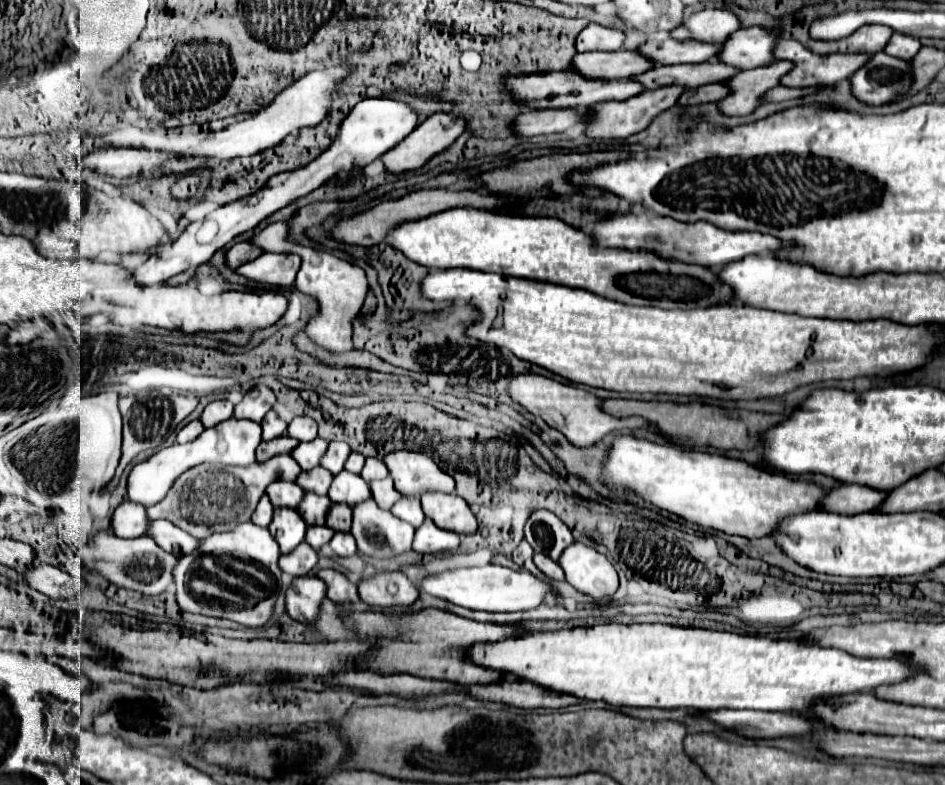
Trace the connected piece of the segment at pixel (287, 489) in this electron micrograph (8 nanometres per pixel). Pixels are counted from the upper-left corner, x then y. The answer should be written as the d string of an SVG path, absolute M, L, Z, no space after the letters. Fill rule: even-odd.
M275 481L271 487L267 487L267 495L275 507L291 507L297 509L299 503L305 497L305 491L297 483L287 481Z

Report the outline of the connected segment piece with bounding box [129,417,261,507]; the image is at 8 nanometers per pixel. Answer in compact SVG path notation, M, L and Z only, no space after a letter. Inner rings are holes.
M235 417L215 425L213 429L205 429L199 439L185 443L185 445L171 445L167 449L161 449L153 457L149 457L143 463L137 463L129 473L129 499L143 505L155 505L167 495L177 481L181 473L187 469L201 465L201 463L221 463L221 465L237 465L237 467L249 467L255 463L255 451L261 443L261 425L251 423L247 419L239 421Z

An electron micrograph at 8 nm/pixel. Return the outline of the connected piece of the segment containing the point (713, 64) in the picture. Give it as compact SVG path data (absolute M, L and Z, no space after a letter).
M713 59L697 65L655 65L653 71L637 75L635 79L639 79L639 83L643 83L647 89L659 89L665 85L685 85L691 89L707 83L723 83L739 71L741 69L733 65Z

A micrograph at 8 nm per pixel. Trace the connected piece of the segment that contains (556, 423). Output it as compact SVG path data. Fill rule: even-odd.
M521 373L521 375L513 375L511 383L507 387L507 393L511 395L511 399L515 403L519 403L521 407L525 407L529 413L541 417L547 425L551 425L553 429L559 429L573 445L585 447L585 445L593 445L599 439L603 439L609 431L617 431L617 429L635 429L635 427L645 427L647 423L641 417L611 417L607 413L603 413L599 409L599 397L575 389L571 385L559 383L555 379L543 377L543 375L535 375L535 373Z

